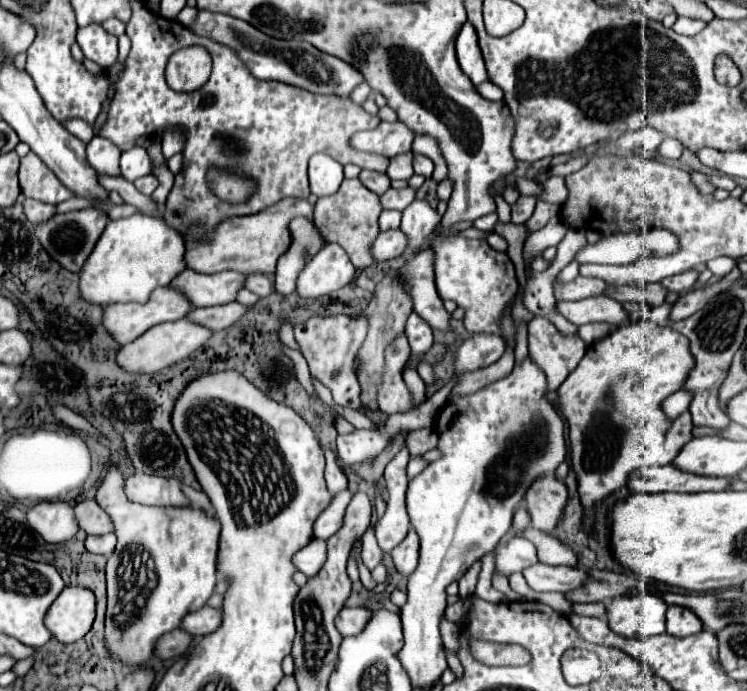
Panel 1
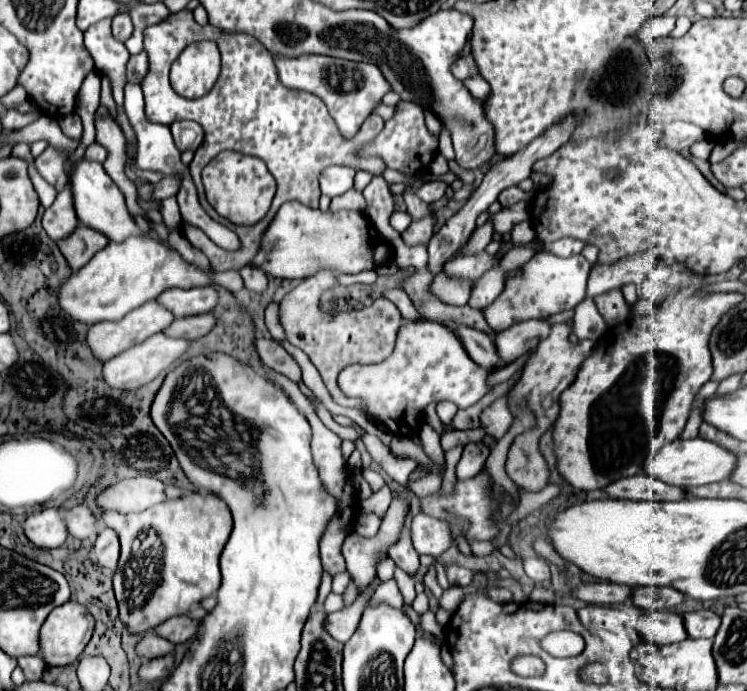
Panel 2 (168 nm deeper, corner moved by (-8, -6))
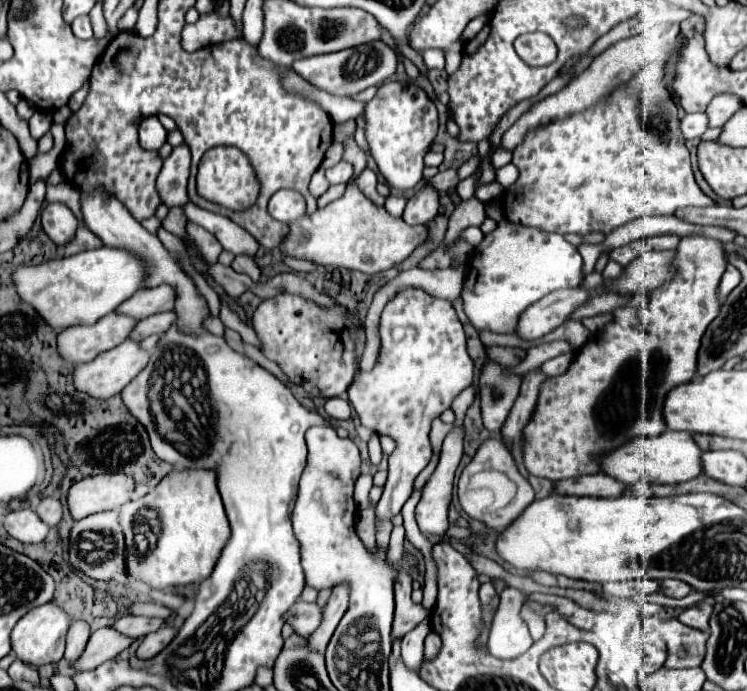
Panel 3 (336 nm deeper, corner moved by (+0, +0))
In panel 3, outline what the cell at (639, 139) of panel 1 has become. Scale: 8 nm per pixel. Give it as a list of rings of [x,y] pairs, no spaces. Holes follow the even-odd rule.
[[[688,113],[682,119],[680,129],[684,133],[684,139],[698,139],[708,129],[708,115],[706,113]]]

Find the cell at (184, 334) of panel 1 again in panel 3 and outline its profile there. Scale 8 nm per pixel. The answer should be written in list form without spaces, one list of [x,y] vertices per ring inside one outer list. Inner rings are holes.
[[[126,339],[118,347],[106,351],[106,353],[100,353],[94,361],[84,363],[84,365],[76,365],[74,373],[72,373],[74,387],[76,387],[76,391],[82,391],[94,399],[110,399],[112,395],[120,393],[146,367],[148,359],[150,359],[150,353],[140,351],[140,345],[136,341]]]

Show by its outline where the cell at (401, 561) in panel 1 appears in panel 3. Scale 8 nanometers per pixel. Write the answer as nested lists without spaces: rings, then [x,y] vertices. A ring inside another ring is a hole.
[[[452,427],[452,431],[446,435],[444,439],[444,445],[442,445],[442,455],[440,455],[440,461],[434,469],[434,473],[430,475],[430,479],[426,481],[424,489],[422,489],[422,497],[416,505],[416,521],[418,521],[418,527],[420,531],[426,531],[426,533],[434,533],[434,535],[444,535],[446,529],[448,529],[448,507],[452,503],[452,487],[454,487],[454,473],[456,473],[456,467],[460,463],[460,457],[464,453],[464,447],[462,447],[462,437],[460,435],[464,433],[462,427]]]

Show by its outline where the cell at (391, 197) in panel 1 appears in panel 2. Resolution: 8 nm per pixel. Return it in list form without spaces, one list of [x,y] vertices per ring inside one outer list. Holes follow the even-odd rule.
[[[432,181],[432,183],[424,183],[422,187],[418,187],[416,195],[424,203],[434,203],[444,195],[444,191],[446,191],[446,183],[444,181]]]

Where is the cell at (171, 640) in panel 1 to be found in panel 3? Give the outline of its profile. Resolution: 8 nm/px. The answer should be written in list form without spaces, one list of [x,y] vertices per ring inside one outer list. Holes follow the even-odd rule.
[[[112,627],[96,629],[90,635],[84,653],[76,661],[72,661],[72,667],[76,671],[90,671],[90,669],[102,665],[104,661],[110,661],[110,659],[118,657],[118,653],[124,651],[132,641],[134,639],[128,639],[126,635],[120,635],[118,631],[112,631]]]

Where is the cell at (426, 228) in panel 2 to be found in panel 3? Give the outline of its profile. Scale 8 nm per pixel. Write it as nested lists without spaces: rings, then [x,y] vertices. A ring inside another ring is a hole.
[[[426,183],[416,195],[408,199],[402,219],[408,225],[426,225],[436,217],[436,213],[438,213],[438,191],[430,183]]]

